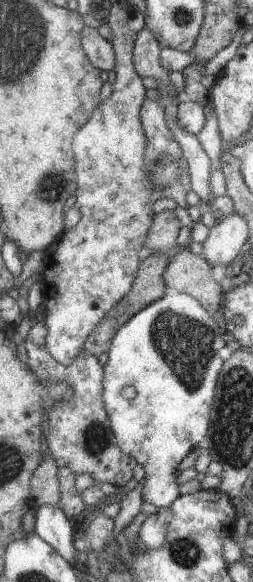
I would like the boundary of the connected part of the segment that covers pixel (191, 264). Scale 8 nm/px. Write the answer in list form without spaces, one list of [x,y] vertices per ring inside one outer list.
[[[181,247],[180,251],[169,259],[169,264],[163,273],[163,280],[166,287],[174,288],[177,292],[193,297],[212,315],[220,307],[224,291],[222,291],[222,283],[212,278],[211,270],[210,264],[202,256],[192,253],[188,247]]]

